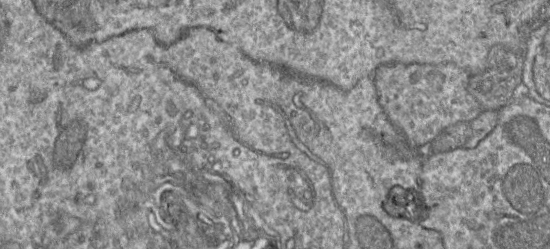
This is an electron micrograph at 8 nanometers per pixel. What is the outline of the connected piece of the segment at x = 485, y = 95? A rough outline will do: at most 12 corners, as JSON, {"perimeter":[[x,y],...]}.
{"perimeter":[[503,45],[469,77],[484,110],[499,110],[522,82],[523,55]]}

